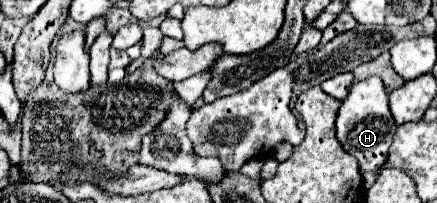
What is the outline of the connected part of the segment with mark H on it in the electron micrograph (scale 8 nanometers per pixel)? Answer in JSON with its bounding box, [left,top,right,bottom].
[335,76,397,172]

